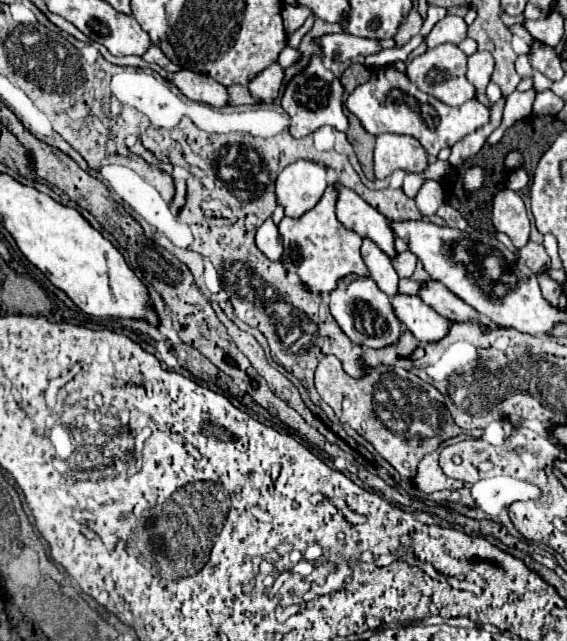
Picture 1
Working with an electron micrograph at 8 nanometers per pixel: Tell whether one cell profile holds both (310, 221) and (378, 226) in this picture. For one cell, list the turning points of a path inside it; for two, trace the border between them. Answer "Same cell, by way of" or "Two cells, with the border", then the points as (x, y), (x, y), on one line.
Two cells, with the border (329, 184), (333, 185), (334, 193), (337, 193), (335, 210), (339, 222), (345, 228), (353, 230), (354, 233), (362, 236), (362, 238)

